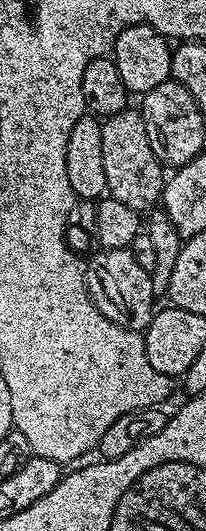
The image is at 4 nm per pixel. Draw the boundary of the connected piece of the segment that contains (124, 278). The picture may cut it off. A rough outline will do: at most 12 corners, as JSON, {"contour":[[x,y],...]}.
{"contour":[[129,249],[84,264],[89,300],[115,325],[144,332],[152,274]]}

